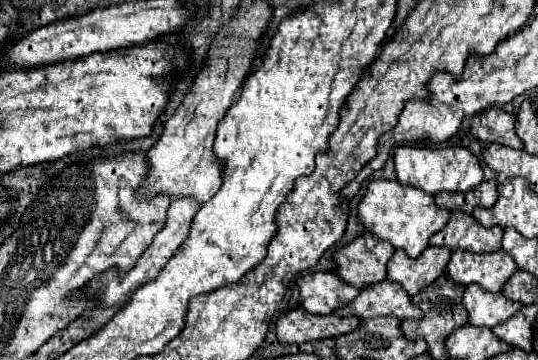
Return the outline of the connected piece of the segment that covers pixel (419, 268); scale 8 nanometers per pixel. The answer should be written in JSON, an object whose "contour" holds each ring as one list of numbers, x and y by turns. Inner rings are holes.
{"contour":[[430,246,416,260,408,258,406,252,396,250,388,262,388,278,392,282,398,282,410,296,414,296,446,270,450,256,452,250,446,246]]}

